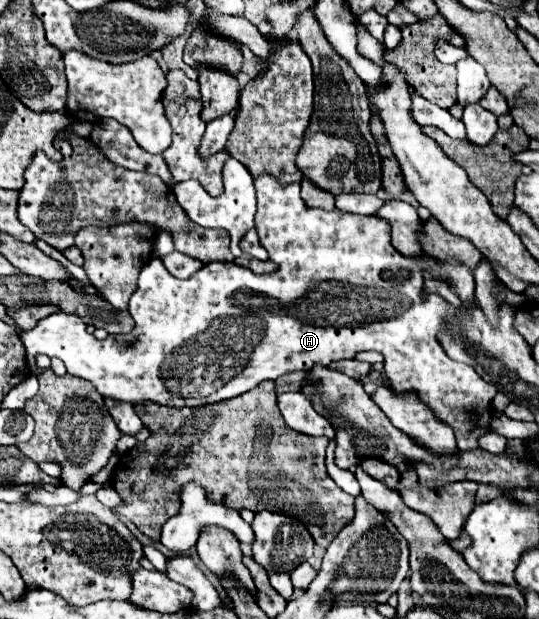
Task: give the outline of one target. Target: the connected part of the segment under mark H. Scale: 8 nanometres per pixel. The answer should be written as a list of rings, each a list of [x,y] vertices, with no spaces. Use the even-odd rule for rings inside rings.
[[[264,176],[262,180],[254,180],[254,186],[256,186],[256,194],[258,194],[258,212],[256,212],[256,228],[258,228],[258,236],[260,236],[260,242],[262,246],[268,250],[268,256],[272,258],[272,262],[278,264],[278,270],[272,272],[272,274],[254,274],[252,270],[248,268],[242,268],[238,264],[230,264],[228,270],[230,270],[230,276],[232,278],[222,278],[222,266],[204,266],[202,270],[198,270],[192,278],[188,280],[178,280],[174,278],[162,264],[160,258],[152,258],[144,270],[141,270],[138,277],[137,290],[132,294],[130,298],[130,312],[132,312],[132,318],[136,322],[134,330],[130,334],[108,334],[106,340],[98,340],[94,338],[92,334],[86,332],[86,326],[82,324],[82,318],[78,318],[76,314],[66,314],[66,312],[56,312],[48,318],[44,318],[42,322],[38,322],[36,330],[34,330],[34,352],[32,352],[32,332],[30,332],[30,356],[26,354],[26,360],[28,360],[28,366],[30,370],[34,372],[36,370],[36,356],[38,354],[46,354],[46,356],[57,357],[60,360],[64,360],[66,368],[70,374],[78,376],[78,378],[84,378],[88,382],[94,384],[94,388],[98,390],[98,394],[102,394],[104,398],[110,398],[110,400],[116,400],[116,402],[132,402],[132,404],[144,404],[144,402],[156,402],[156,404],[164,404],[164,406],[174,406],[174,408],[184,408],[184,406],[204,406],[204,404],[214,404],[214,402],[220,402],[220,400],[228,400],[228,398],[234,398],[234,396],[240,396],[252,388],[256,388],[262,380],[276,380],[278,376],[286,374],[286,372],[294,372],[294,370],[310,370],[314,368],[316,364],[322,364],[322,366],[328,366],[330,362],[336,362],[336,360],[351,359],[359,352],[376,350],[384,356],[384,374],[390,378],[392,382],[392,388],[394,390],[414,390],[418,392],[418,396],[438,414],[440,420],[448,422],[454,432],[456,432],[456,438],[458,438],[458,448],[478,448],[478,436],[482,436],[486,430],[490,430],[490,416],[492,416],[492,398],[496,396],[496,390],[494,386],[490,386],[488,382],[484,382],[480,378],[480,374],[476,370],[472,370],[472,366],[462,366],[460,362],[454,362],[446,356],[446,352],[442,350],[442,344],[438,342],[438,330],[444,330],[444,318],[448,316],[454,316],[454,314],[468,314],[474,304],[476,304],[476,298],[474,298],[474,290],[476,290],[476,282],[474,282],[474,276],[470,270],[466,270],[466,266],[462,266],[460,262],[442,262],[442,274],[434,274],[436,278],[444,278],[446,284],[458,294],[458,298],[462,300],[462,306],[450,306],[450,302],[446,302],[442,296],[438,294],[428,294],[424,296],[422,292],[422,278],[418,280],[418,272],[412,272],[414,268],[414,260],[408,260],[404,256],[398,254],[398,250],[394,250],[394,246],[390,244],[390,226],[376,218],[376,216],[360,216],[360,214],[350,214],[350,212],[342,212],[342,210],[332,210],[332,212],[326,212],[326,210],[320,210],[320,208],[308,208],[300,196],[300,184],[288,184],[288,186],[278,186],[276,180],[272,180],[270,176]],[[252,292],[256,294],[264,294],[264,296],[270,296],[270,298],[276,298],[278,302],[282,304],[252,304]],[[352,314],[374,314],[376,320],[372,322],[364,322],[364,318],[348,318]]]

